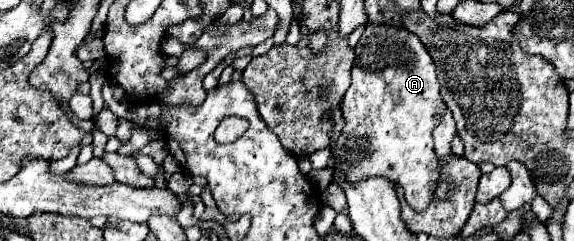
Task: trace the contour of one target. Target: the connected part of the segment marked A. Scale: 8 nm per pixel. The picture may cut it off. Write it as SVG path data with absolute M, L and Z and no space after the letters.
M366 23L366 29L354 47L356 59L352 65L352 85L342 99L342 113L346 125L332 149L332 167L350 175L350 181L362 177L386 177L404 189L404 197L414 211L426 209L434 193L434 181L440 177L436 153L432 149L432 129L438 123L438 113L446 107L440 97L436 79L436 65L422 41L404 27Z

